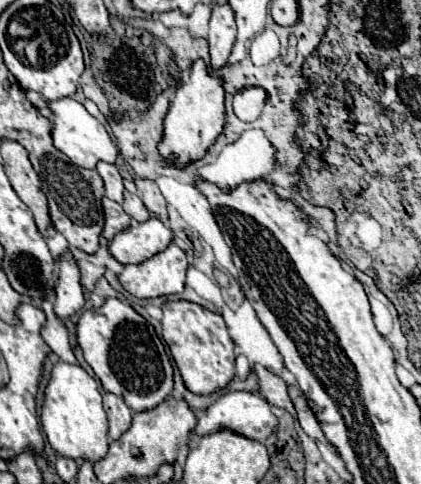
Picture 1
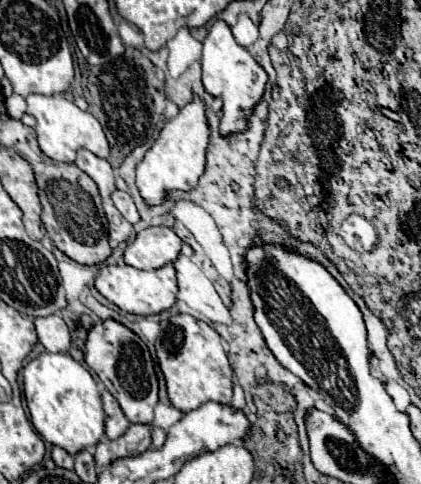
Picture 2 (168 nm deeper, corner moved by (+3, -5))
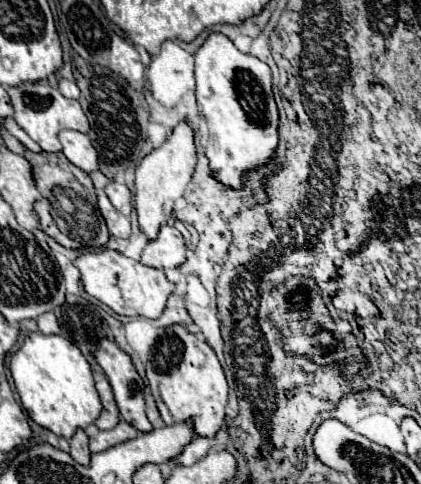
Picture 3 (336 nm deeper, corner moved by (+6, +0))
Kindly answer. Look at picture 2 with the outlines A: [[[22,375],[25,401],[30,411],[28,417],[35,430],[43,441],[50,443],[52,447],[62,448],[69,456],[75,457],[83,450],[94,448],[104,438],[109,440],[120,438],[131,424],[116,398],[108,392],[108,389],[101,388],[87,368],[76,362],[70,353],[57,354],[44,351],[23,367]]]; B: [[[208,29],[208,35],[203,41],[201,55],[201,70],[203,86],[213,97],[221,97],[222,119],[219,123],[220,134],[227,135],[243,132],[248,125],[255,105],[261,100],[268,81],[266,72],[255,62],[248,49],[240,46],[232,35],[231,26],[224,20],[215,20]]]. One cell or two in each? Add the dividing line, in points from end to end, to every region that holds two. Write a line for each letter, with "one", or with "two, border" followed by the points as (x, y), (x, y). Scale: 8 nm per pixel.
A: two, border (100, 387), (104, 412), (105, 437)
B: one

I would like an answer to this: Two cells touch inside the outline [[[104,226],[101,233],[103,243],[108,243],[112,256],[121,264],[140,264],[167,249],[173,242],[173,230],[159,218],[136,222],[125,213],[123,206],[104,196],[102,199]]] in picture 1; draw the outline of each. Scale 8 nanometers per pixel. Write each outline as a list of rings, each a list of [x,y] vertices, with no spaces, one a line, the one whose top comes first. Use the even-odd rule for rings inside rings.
[[[104,196],[102,199],[103,214],[104,214],[104,226],[101,233],[103,243],[110,243],[111,239],[117,235],[117,233],[127,229],[134,224],[134,219],[125,213],[123,206],[112,199],[108,199]]]
[[[159,218],[134,222],[111,239],[108,249],[121,264],[140,264],[167,249],[173,242],[173,230]]]

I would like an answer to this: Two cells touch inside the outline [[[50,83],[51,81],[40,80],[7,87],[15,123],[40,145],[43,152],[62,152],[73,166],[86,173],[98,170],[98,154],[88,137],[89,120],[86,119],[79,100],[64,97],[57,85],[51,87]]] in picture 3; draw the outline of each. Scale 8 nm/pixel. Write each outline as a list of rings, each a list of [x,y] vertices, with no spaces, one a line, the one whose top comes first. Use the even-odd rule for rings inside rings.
[[[34,81],[20,83],[17,86],[8,86],[8,94],[13,106],[13,119],[15,123],[29,137],[38,143],[43,152],[61,152],[62,146],[58,142],[58,131],[74,129],[88,134],[90,129],[89,120],[86,119],[79,100],[68,99],[58,91],[57,85],[49,85],[51,81]]]
[[[74,129],[58,131],[58,142],[61,143],[62,155],[66,157],[73,166],[90,173],[98,170],[98,154],[94,151],[88,134]]]

